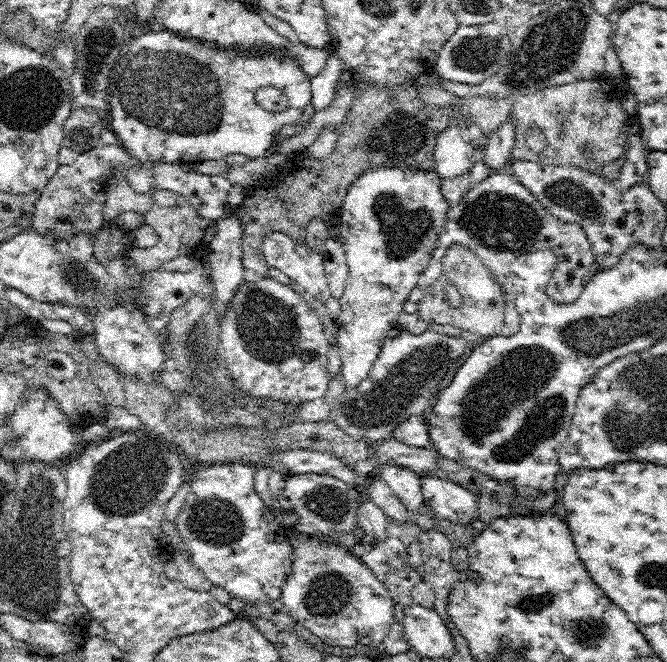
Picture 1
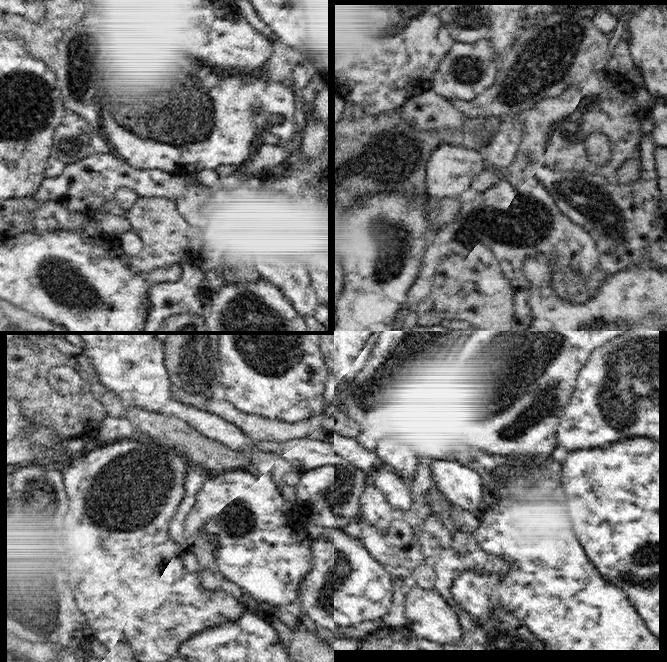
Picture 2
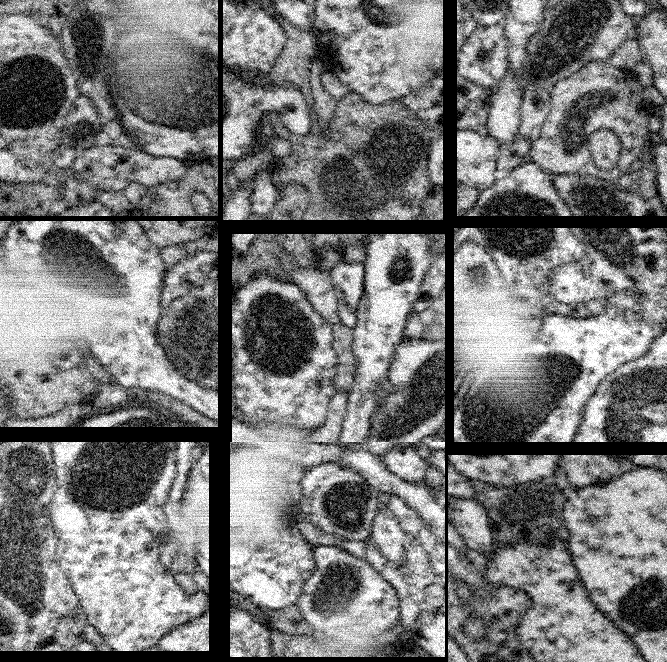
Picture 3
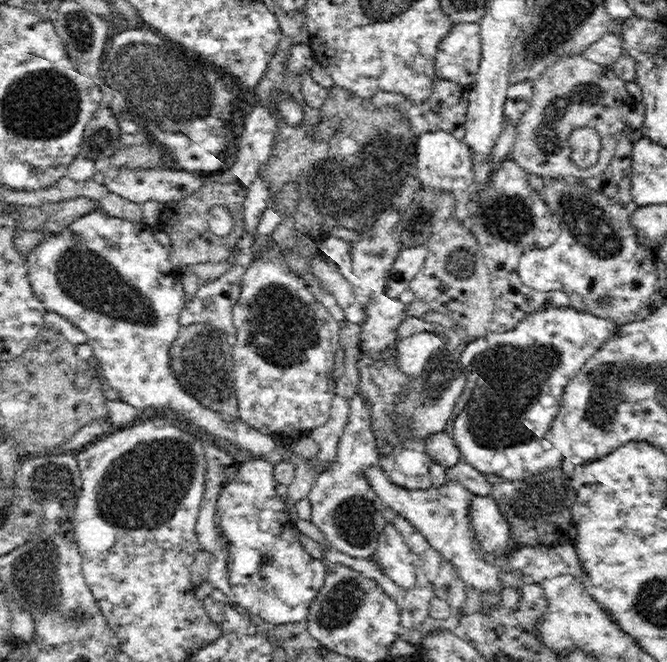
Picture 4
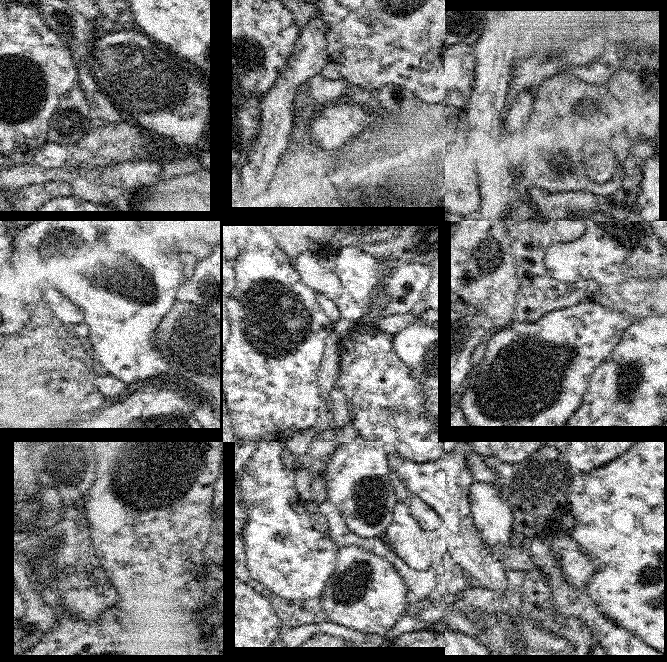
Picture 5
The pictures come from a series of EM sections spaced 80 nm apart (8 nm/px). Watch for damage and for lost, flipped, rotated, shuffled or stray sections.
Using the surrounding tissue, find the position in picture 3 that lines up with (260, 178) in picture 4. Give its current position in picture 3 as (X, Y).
(269, 183)

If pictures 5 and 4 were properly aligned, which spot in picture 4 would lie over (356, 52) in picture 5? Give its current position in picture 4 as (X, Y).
(344, 57)

